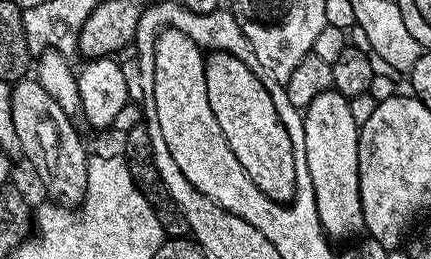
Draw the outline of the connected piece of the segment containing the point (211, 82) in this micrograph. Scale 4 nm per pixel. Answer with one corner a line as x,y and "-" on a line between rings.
214,51
205,59
205,80
207,101
211,101
211,113
215,113
219,121
219,129
223,129
223,137
227,137
227,145
231,145
231,153
235,153
239,165
245,170
249,180
274,203
288,204
295,191
293,145
285,124
279,121
275,101
271,101
271,93
267,93
261,78
248,67
242,56
225,51

